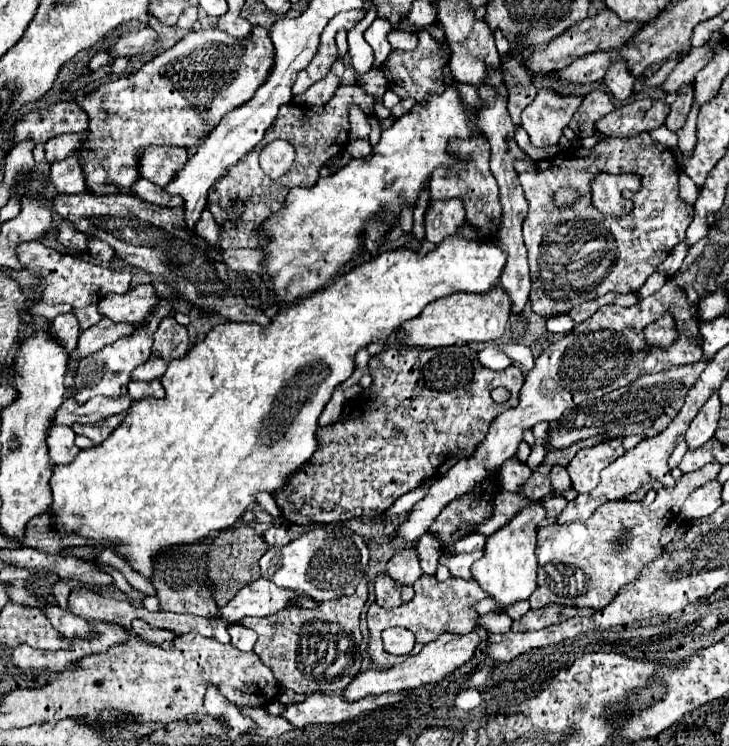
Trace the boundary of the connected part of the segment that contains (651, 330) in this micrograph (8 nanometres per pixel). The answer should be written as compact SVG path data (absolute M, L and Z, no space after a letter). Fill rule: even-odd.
M667 312L663 318L651 322L647 328L643 328L643 334L645 334L647 346L651 346L651 348L667 348L679 338L677 322L671 312Z

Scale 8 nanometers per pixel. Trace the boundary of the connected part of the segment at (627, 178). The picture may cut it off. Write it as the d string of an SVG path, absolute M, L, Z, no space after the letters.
M599 174L591 180L591 198L595 208L607 216L625 216L633 208L633 200L625 196L625 190L637 192L641 178L635 174Z

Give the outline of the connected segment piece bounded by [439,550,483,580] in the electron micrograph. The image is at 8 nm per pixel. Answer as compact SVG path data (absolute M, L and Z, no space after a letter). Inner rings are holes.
M481 550L469 552L469 554L465 554L465 552L463 554L441 554L439 564L447 566L453 576L461 576L461 578L469 580L471 578L471 570L469 568L471 568L471 564L475 560L479 560L479 556L483 556Z

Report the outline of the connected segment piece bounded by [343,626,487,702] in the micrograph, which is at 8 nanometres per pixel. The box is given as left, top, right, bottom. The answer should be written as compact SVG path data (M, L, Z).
M477 626L473 632L463 634L463 636L455 636L451 632L443 632L443 636L439 636L437 640L433 640L429 644L425 644L423 650L417 656L407 658L403 664L397 664L397 666L387 668L387 670L371 668L371 670L359 672L353 678L353 682L347 686L343 696L347 700L355 702L355 700L365 698L365 696L377 696L377 694L385 694L385 692L401 692L401 690L407 690L407 688L419 688L419 686L429 684L429 682L439 682L447 674L451 674L455 668L459 668L467 660L471 660L475 648L479 646L479 642L483 640L485 634L487 634L487 630L483 626Z

